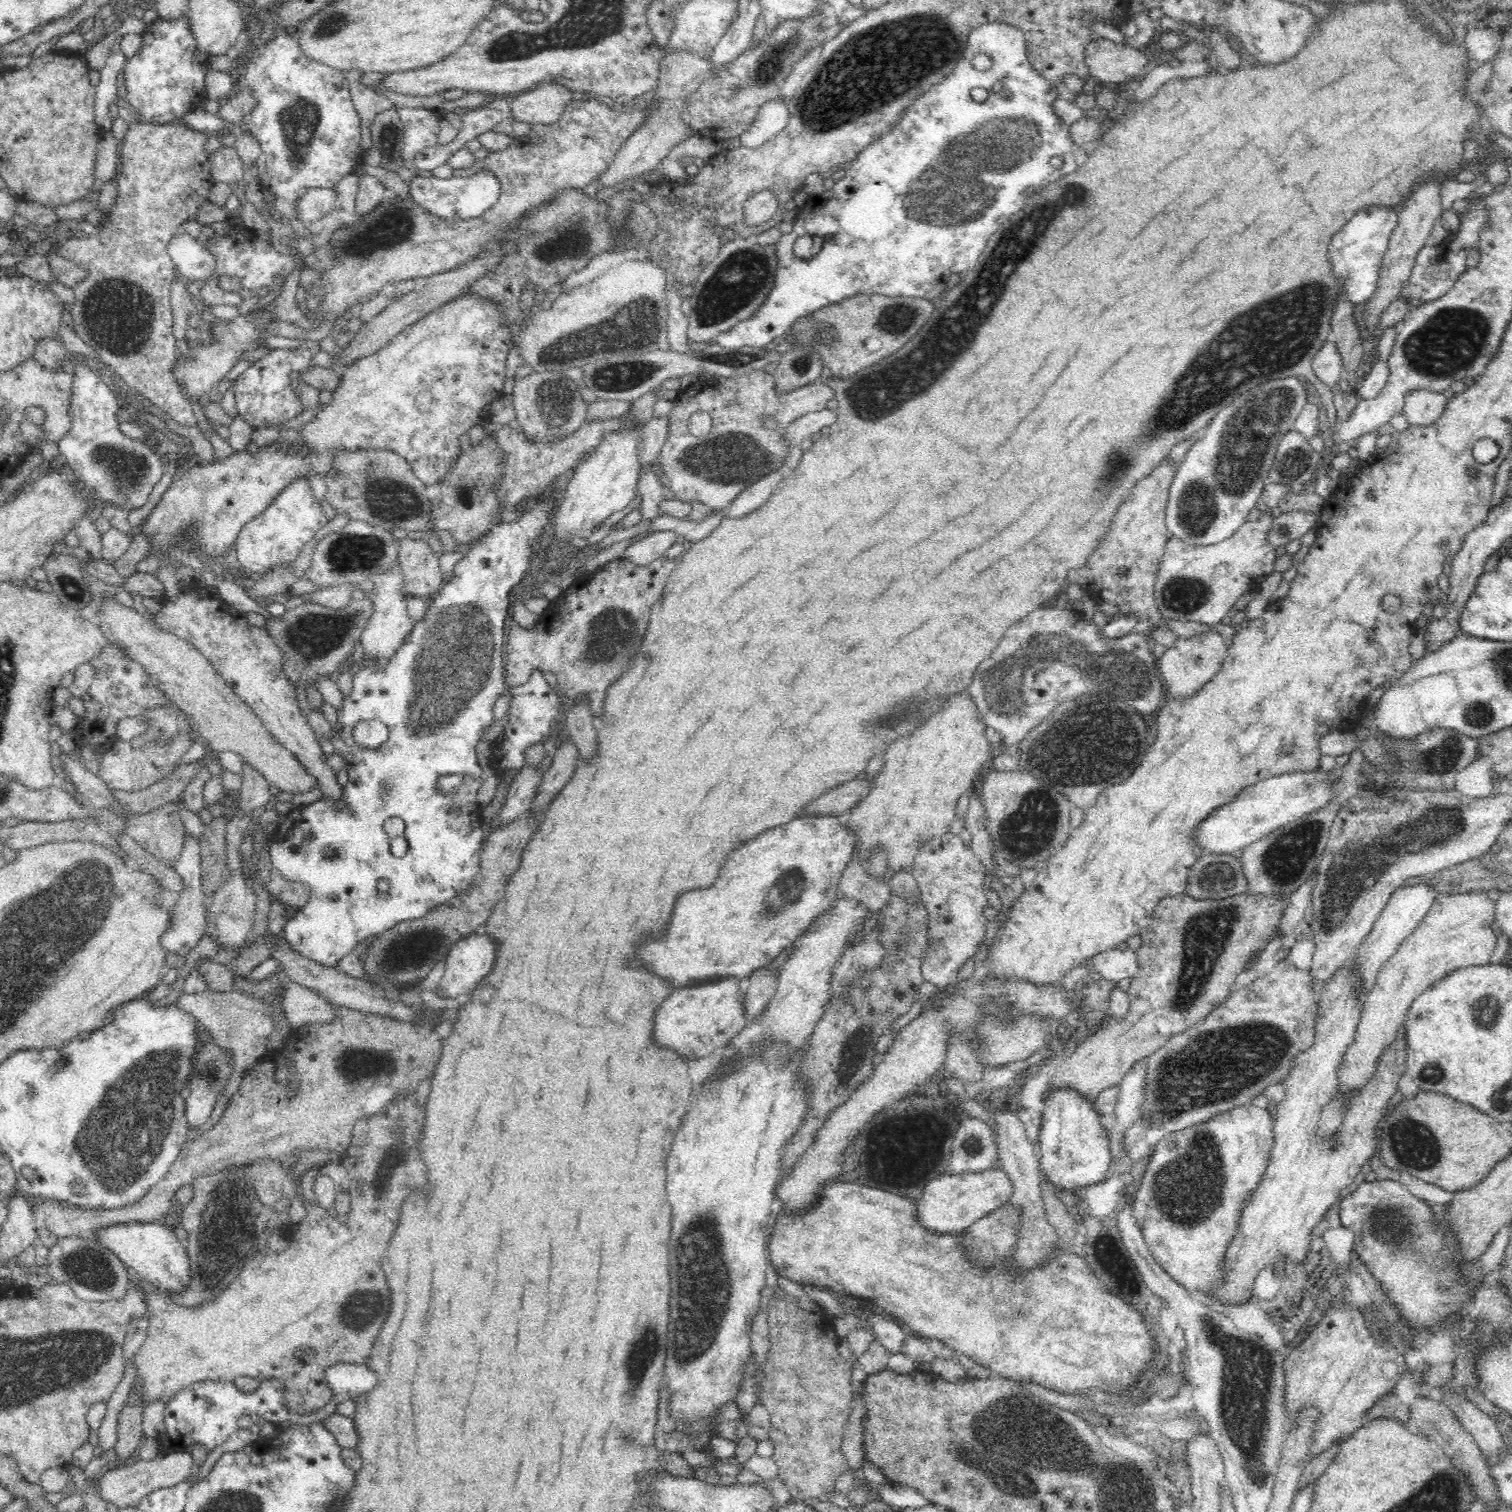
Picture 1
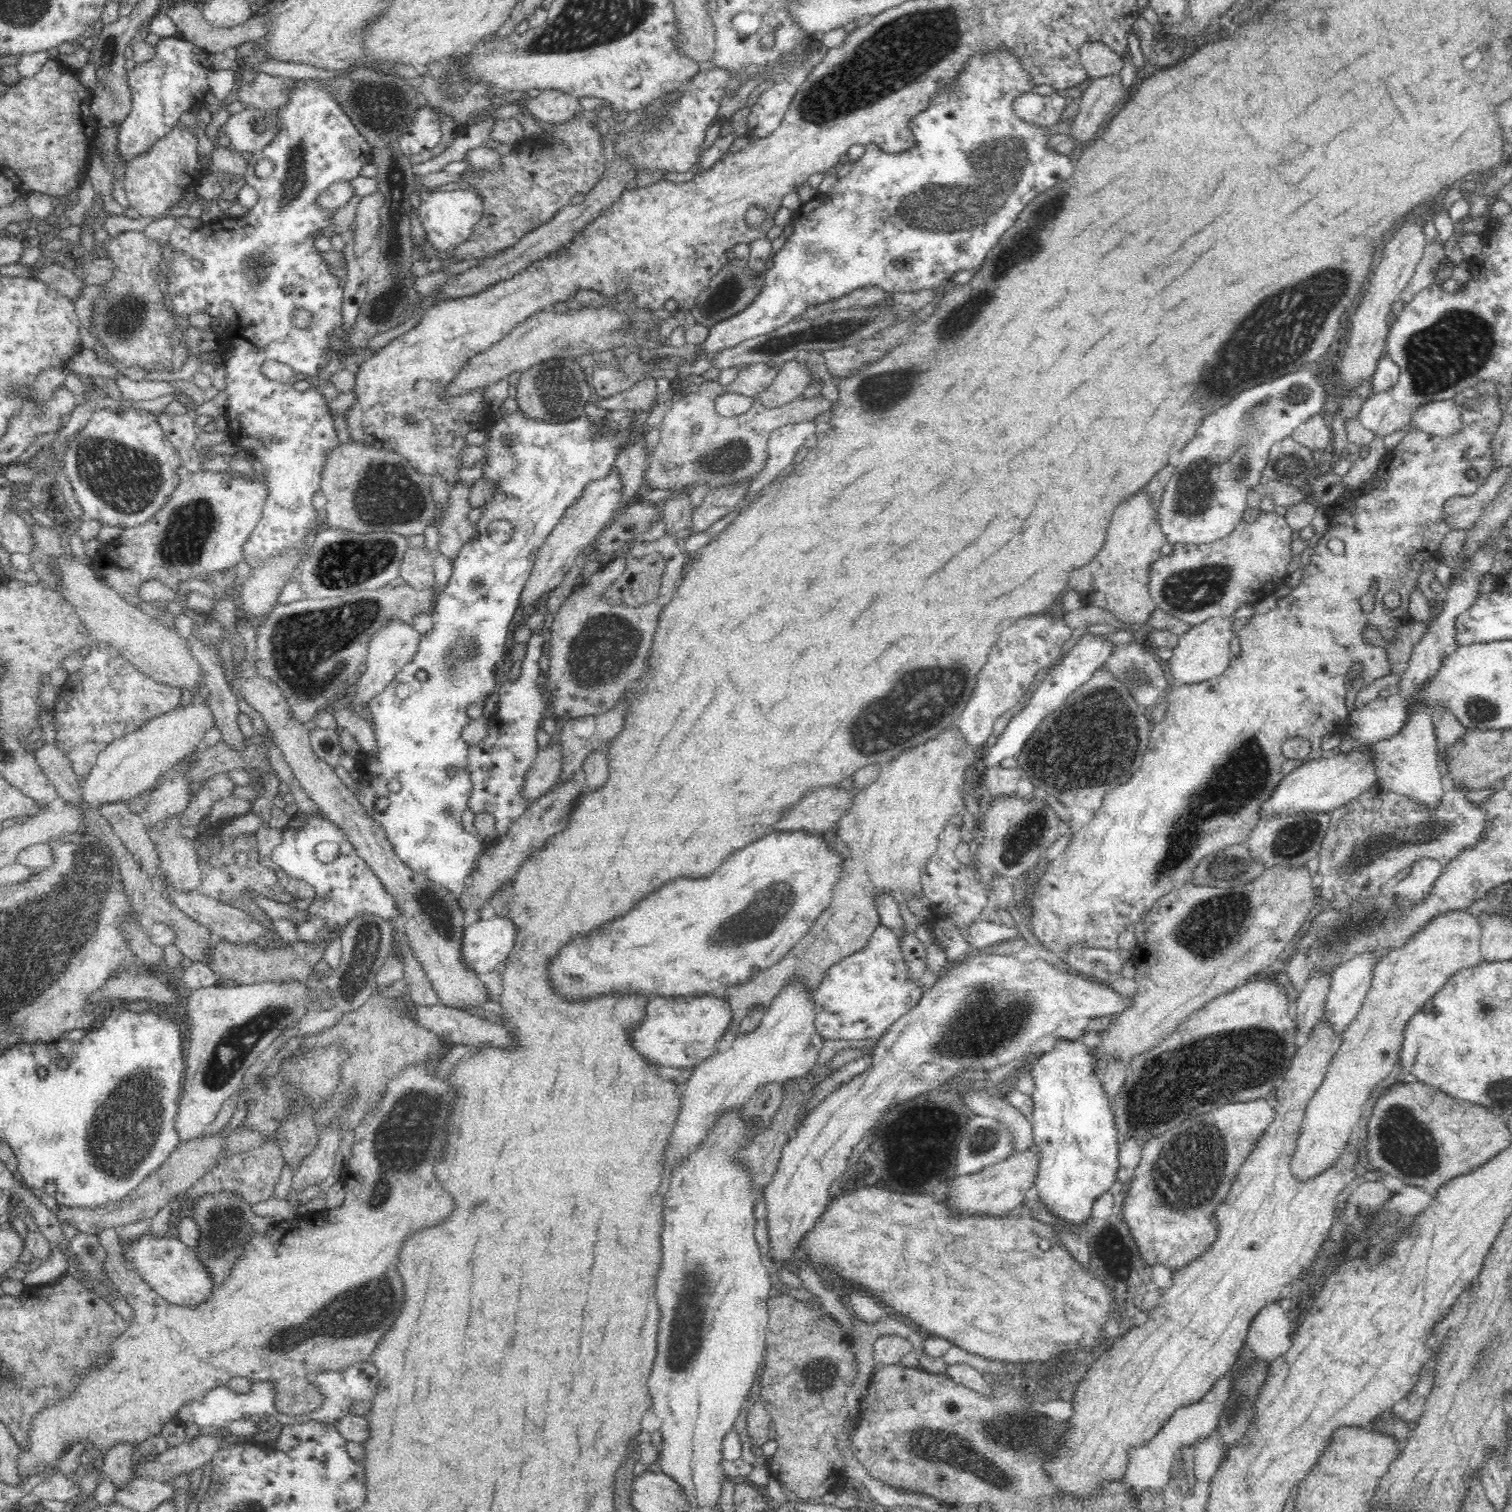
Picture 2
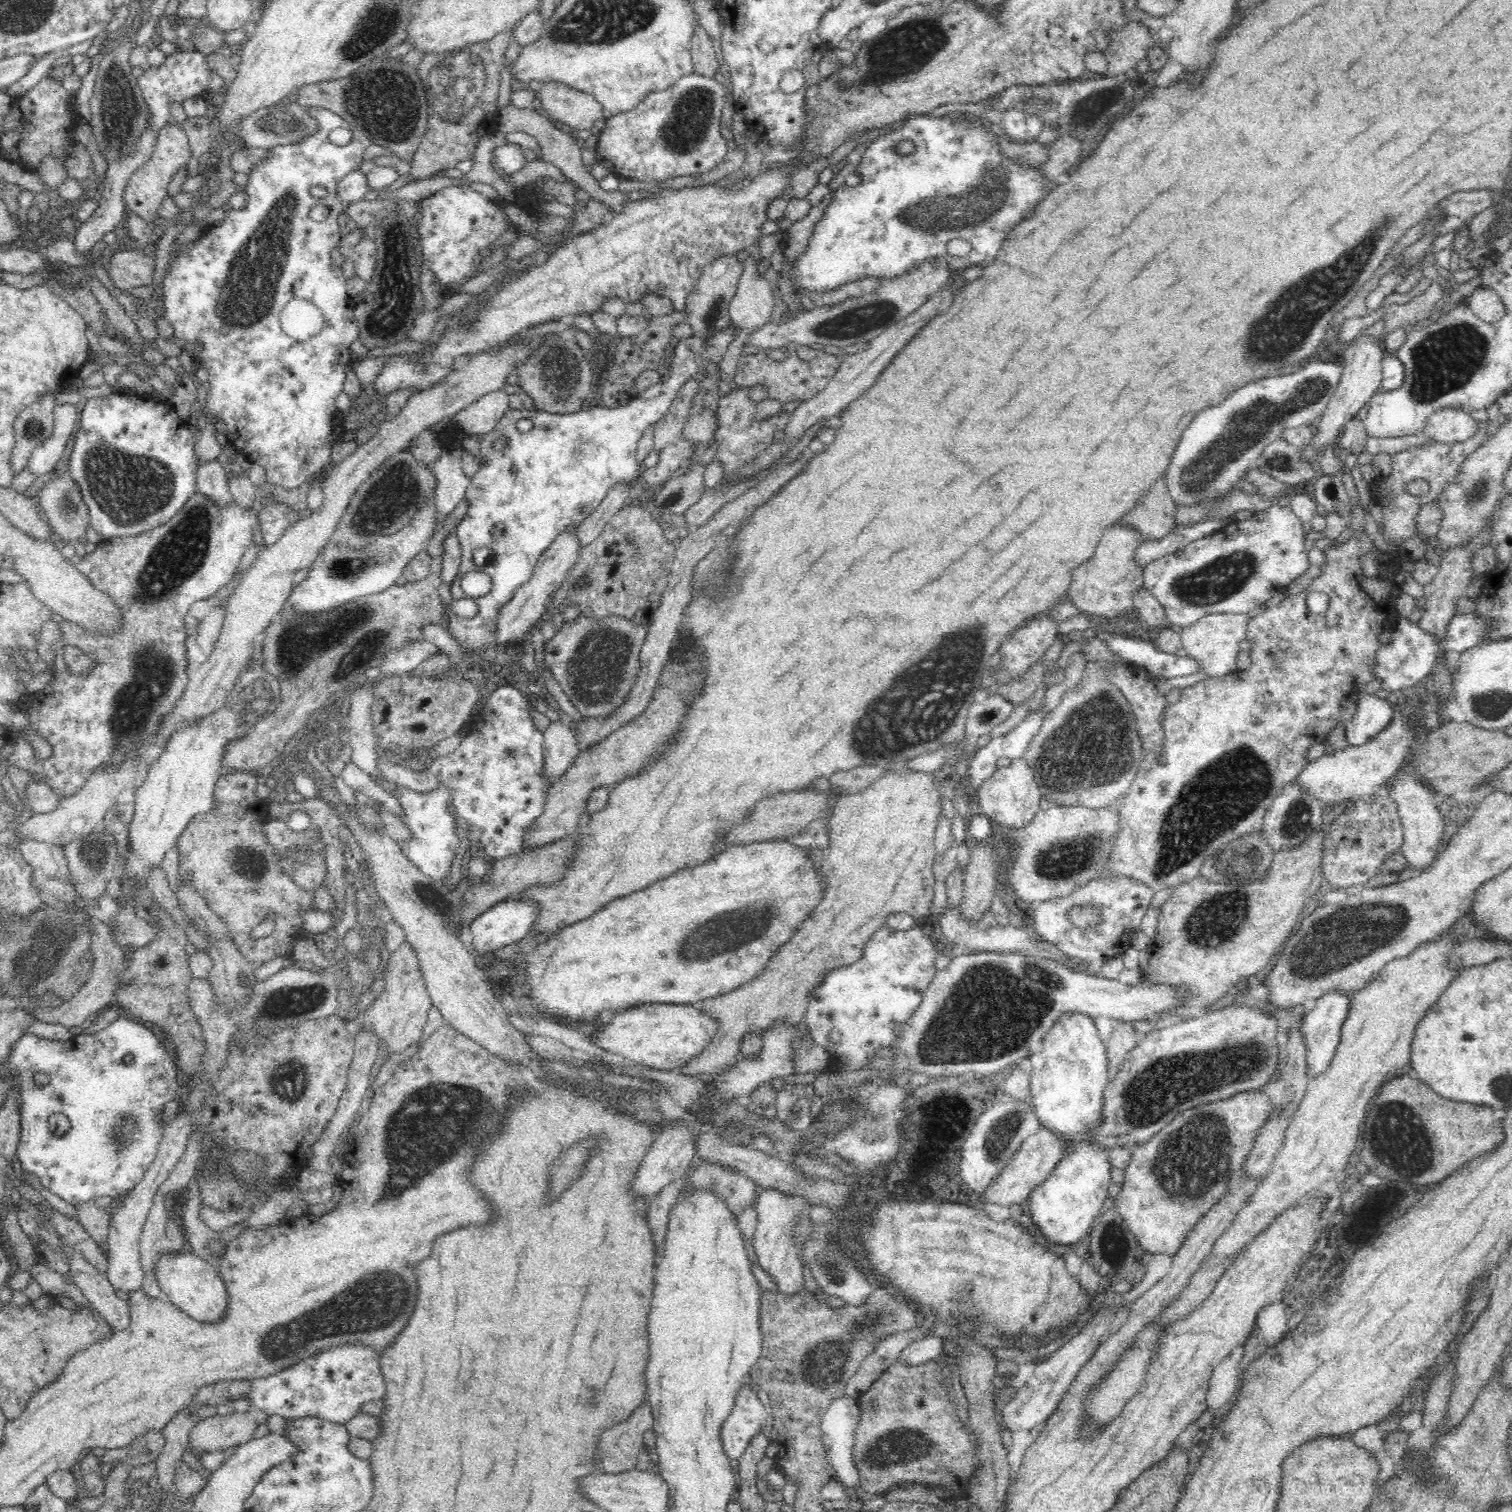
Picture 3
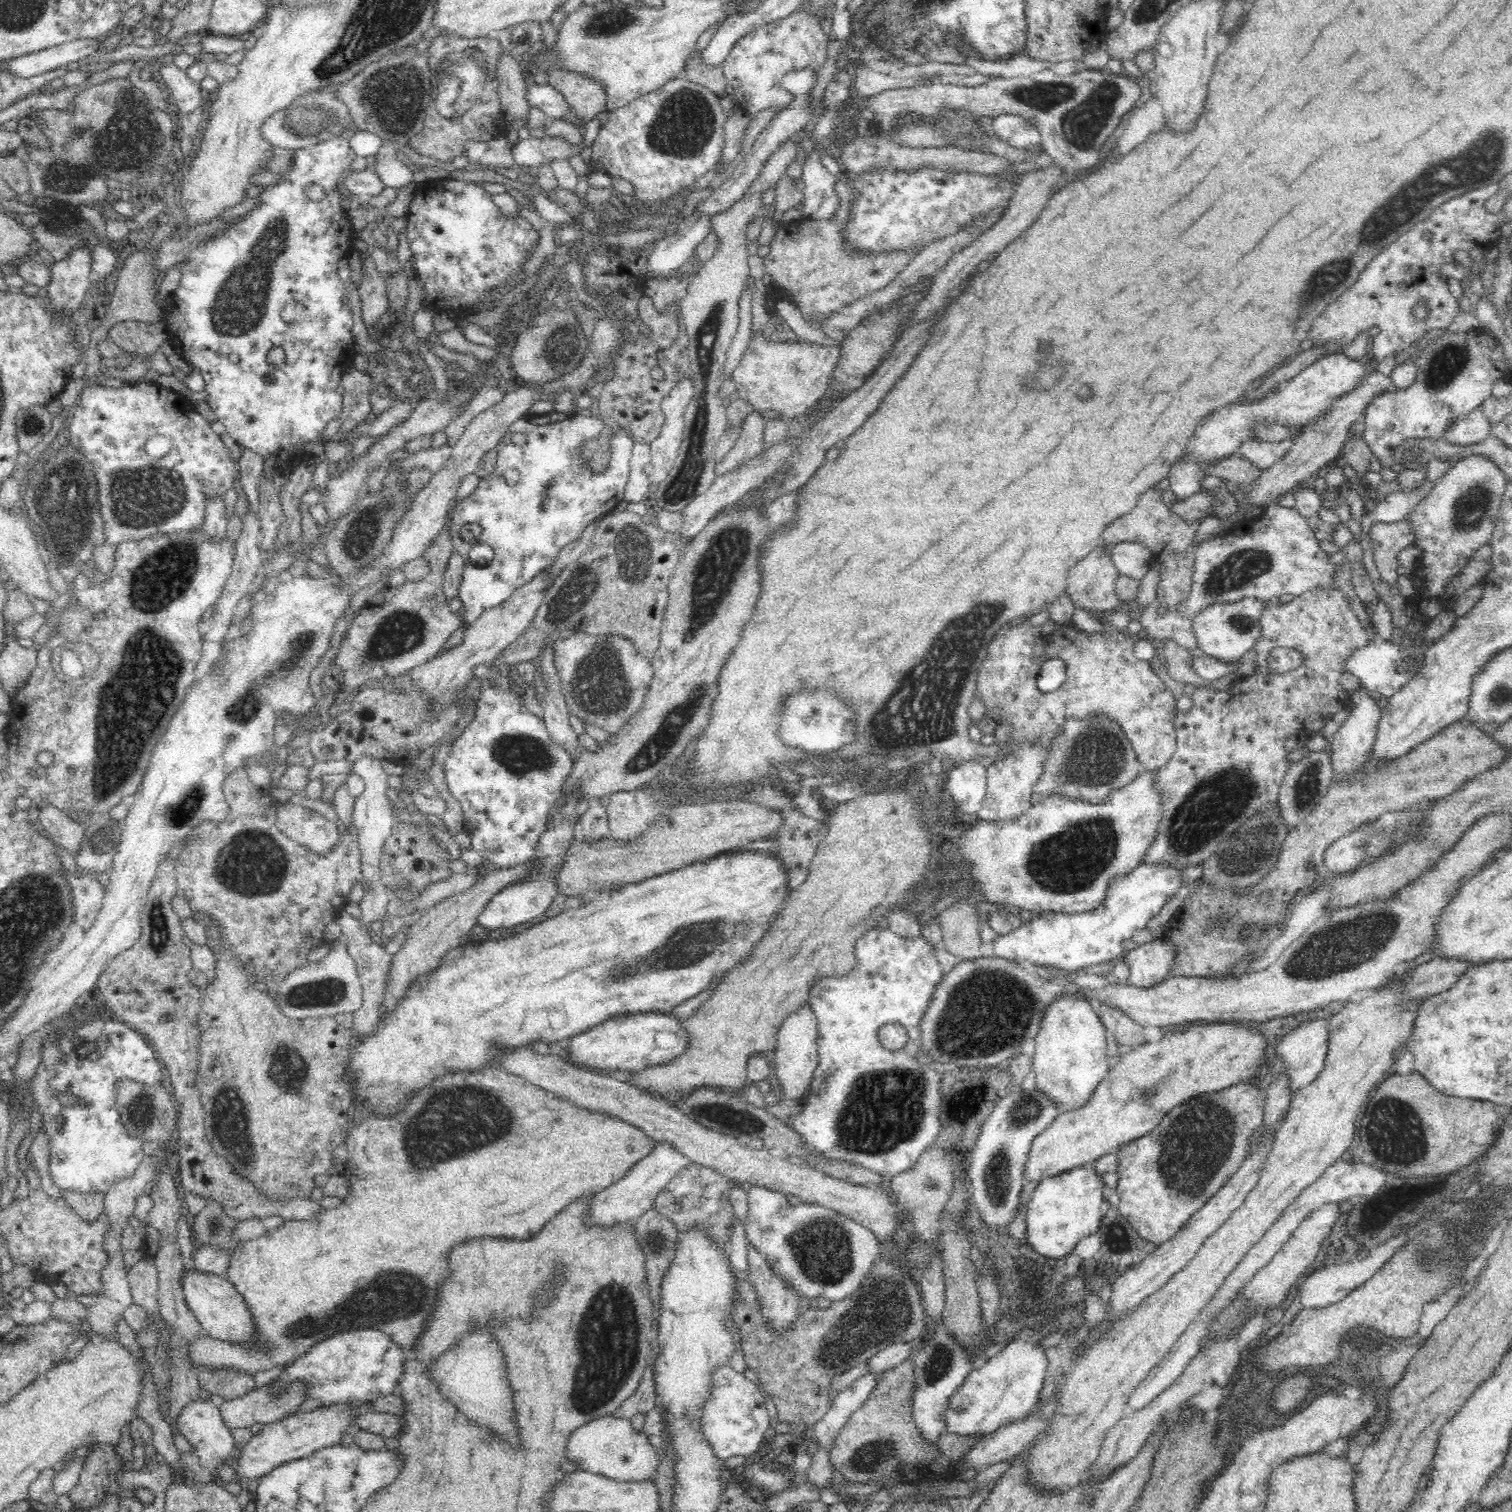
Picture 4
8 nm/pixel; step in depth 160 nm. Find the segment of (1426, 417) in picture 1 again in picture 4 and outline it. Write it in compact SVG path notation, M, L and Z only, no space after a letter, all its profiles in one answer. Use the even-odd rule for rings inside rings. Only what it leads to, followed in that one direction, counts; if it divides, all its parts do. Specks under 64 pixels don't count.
M1480 406L1471 414L1454 420L1446 432L1445 440L1458 445L1476 444L1488 439L1491 430L1491 424Z

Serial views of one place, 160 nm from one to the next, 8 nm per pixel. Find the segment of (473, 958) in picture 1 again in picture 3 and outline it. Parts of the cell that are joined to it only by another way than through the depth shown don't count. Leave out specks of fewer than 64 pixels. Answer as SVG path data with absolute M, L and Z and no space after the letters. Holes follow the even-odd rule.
M508 898L500 902L470 923L470 932L474 937L472 951L476 951L482 956L488 956L488 954L494 954L501 948L517 944L520 940L526 938L538 916L540 916L540 909L534 901L520 901L520 899Z

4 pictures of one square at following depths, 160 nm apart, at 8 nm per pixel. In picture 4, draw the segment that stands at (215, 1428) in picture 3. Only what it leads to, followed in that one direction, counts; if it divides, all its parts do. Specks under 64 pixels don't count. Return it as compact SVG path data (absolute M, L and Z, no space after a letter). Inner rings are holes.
M297 1381L286 1391L274 1391L270 1384L241 1398L225 1401L220 1407L222 1421L228 1429L249 1428L254 1423L269 1424L292 1415L306 1397L306 1383Z

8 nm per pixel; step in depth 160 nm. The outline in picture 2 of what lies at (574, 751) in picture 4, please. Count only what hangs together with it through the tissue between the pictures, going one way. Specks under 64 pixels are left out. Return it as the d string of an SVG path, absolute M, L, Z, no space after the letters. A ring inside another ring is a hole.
M546 744L544 750L538 751L536 760L525 774L521 795L531 803L546 794L556 784L562 765L559 744L553 747Z

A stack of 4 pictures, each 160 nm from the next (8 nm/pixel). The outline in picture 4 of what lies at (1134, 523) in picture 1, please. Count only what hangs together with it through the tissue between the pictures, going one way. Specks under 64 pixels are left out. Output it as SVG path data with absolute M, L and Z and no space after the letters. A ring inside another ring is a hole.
M1115 544L1098 546L1069 570L1065 593L1071 598L1075 608L1099 614L1108 610L1116 612L1119 608L1128 605L1121 600L1120 594L1116 593L1116 580L1120 573L1110 559L1114 546Z

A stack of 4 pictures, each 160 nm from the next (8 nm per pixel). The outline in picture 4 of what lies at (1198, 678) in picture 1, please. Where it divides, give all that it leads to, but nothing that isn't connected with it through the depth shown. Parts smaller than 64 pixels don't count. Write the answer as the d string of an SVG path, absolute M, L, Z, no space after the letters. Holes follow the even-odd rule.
M1242 598L1240 602L1210 604L1193 618L1197 648L1224 664L1236 664L1255 645L1260 636L1260 615L1266 610L1266 601Z

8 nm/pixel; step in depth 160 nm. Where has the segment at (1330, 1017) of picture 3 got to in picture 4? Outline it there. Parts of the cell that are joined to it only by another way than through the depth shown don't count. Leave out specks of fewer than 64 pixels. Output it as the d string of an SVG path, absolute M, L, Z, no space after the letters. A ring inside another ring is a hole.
M1319 1015L1316 1020L1308 1020L1303 1023L1295 1023L1276 1048L1276 1053L1282 1057L1284 1071L1290 1079L1290 1089L1293 1094L1303 1086L1308 1086L1313 1080L1320 1076L1324 1070L1326 1056L1328 1054L1328 1024L1330 1016Z

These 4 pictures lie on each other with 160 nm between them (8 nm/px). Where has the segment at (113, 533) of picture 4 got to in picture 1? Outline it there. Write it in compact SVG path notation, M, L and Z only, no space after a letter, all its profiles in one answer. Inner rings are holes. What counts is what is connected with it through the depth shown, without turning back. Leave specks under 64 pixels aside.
M72 357L72 360L74 365L73 394L70 405L73 414L72 428L68 435L58 442L63 465L71 478L91 500L98 498L100 502L106 502L108 506L120 506L122 510L126 509L128 512L134 508L140 508L146 504L152 488L160 482L167 466L162 464L158 454L152 446L147 444L147 440L142 442L138 439L127 438L124 436L125 432L120 432L117 416L123 405L117 402L114 387L101 381L98 367L80 357Z

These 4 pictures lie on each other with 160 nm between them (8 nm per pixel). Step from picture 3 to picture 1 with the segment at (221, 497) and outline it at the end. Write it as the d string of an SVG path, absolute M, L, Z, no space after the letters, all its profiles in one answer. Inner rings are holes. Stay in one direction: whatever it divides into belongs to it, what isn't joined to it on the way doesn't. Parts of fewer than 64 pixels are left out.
M181 122L129 124L120 145L122 169L117 181L116 206L104 212L107 219L97 234L86 235L86 238L72 236L55 248L58 255L88 272L84 280L73 286L76 301L68 306L78 338L121 377L128 393L138 391L181 426L192 428L197 424L192 404L181 394L173 377L178 351L171 313L171 286L175 274L168 244L174 236L184 233L182 224L195 220L198 209L209 201L210 188L215 180L211 179L207 142L207 133L192 130Z

